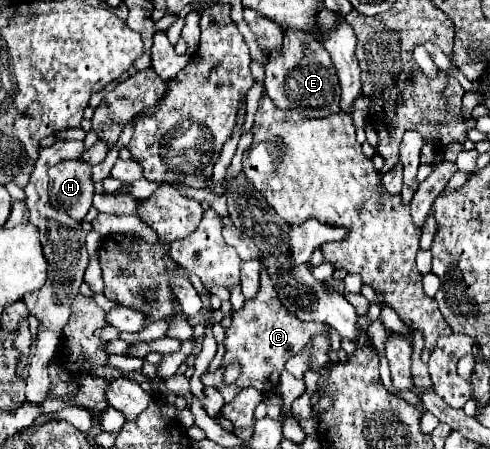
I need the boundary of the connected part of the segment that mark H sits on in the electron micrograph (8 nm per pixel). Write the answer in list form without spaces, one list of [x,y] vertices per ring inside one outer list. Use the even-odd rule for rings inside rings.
[[[65,160],[49,170],[49,198],[55,208],[67,210],[75,220],[83,220],[93,202],[91,166],[81,160]]]

